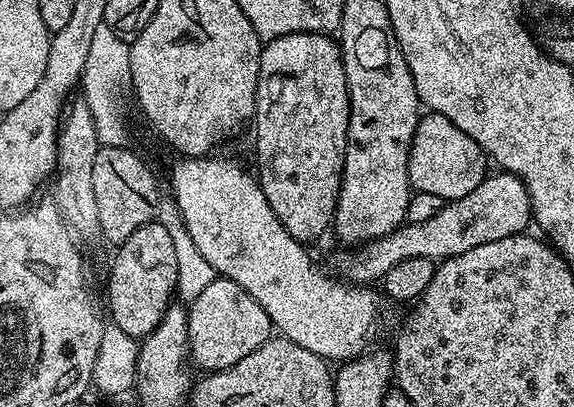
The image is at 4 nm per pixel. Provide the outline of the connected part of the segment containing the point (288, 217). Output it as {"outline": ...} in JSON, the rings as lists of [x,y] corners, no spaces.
{"outline":[[[292,33],[288,37],[276,37],[263,46],[260,53],[260,73],[258,74],[258,88],[256,89],[256,105],[254,106],[254,151],[258,154],[258,184],[262,187],[264,197],[268,197],[268,205],[272,205],[272,213],[292,233],[292,237],[303,245],[310,245],[313,239],[321,237],[325,231],[331,230],[334,221],[334,211],[338,208],[338,190],[342,188],[342,170],[346,164],[346,142],[348,141],[348,121],[350,120],[350,94],[348,81],[342,64],[342,48],[329,34]]]}

